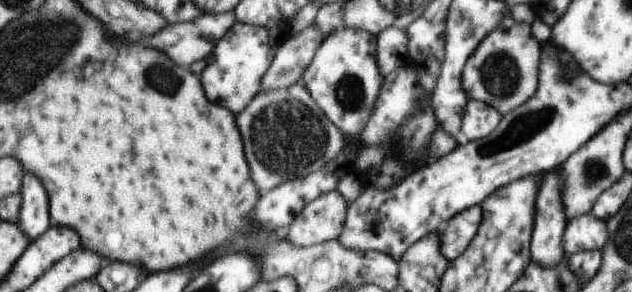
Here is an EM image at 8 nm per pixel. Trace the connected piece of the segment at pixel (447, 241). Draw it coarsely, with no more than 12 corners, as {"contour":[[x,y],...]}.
{"contour":[[483,209],[462,211],[444,224],[438,236],[441,253],[461,257],[477,235]]}

